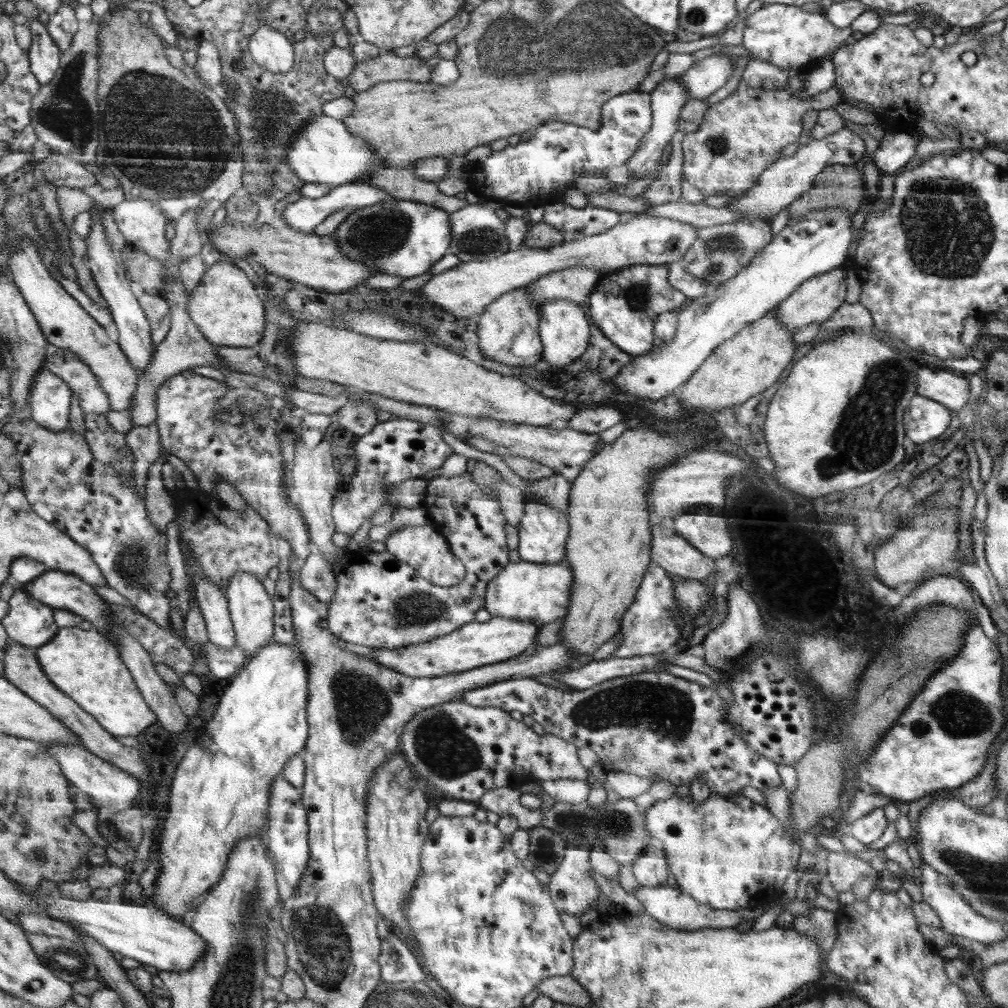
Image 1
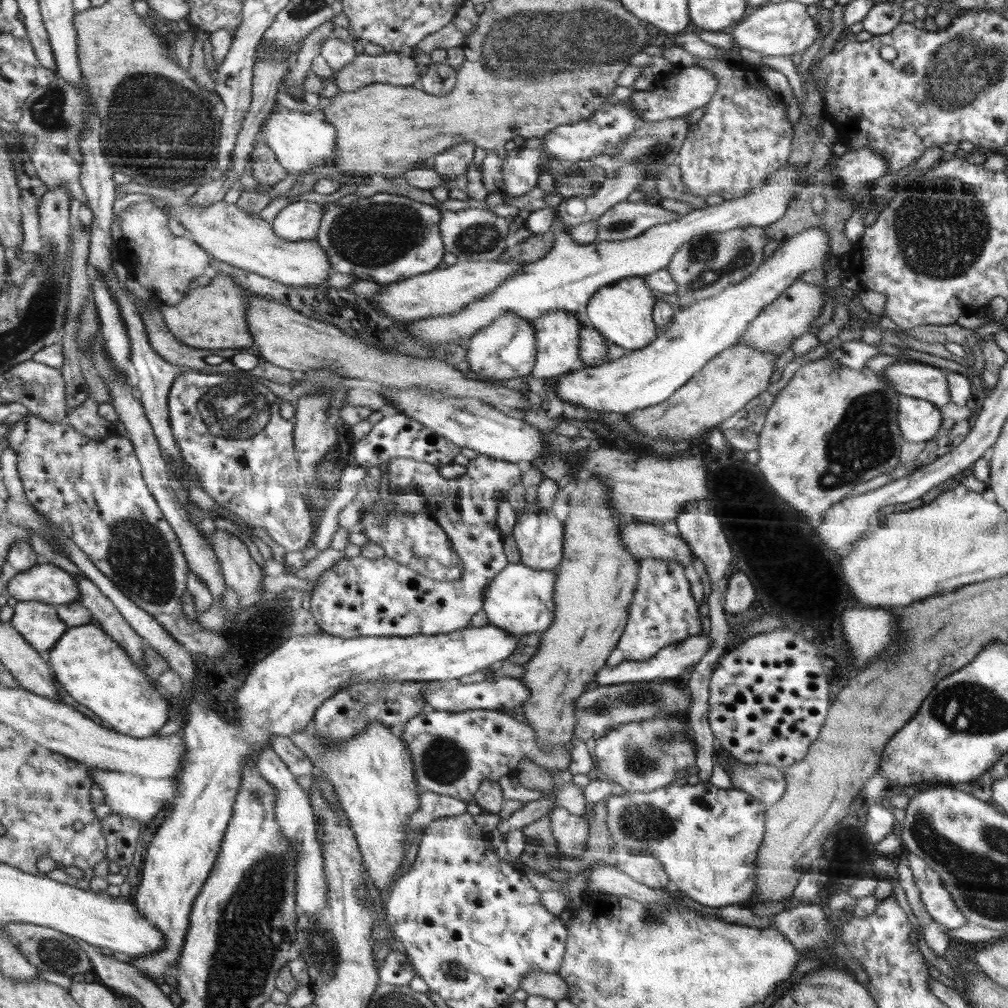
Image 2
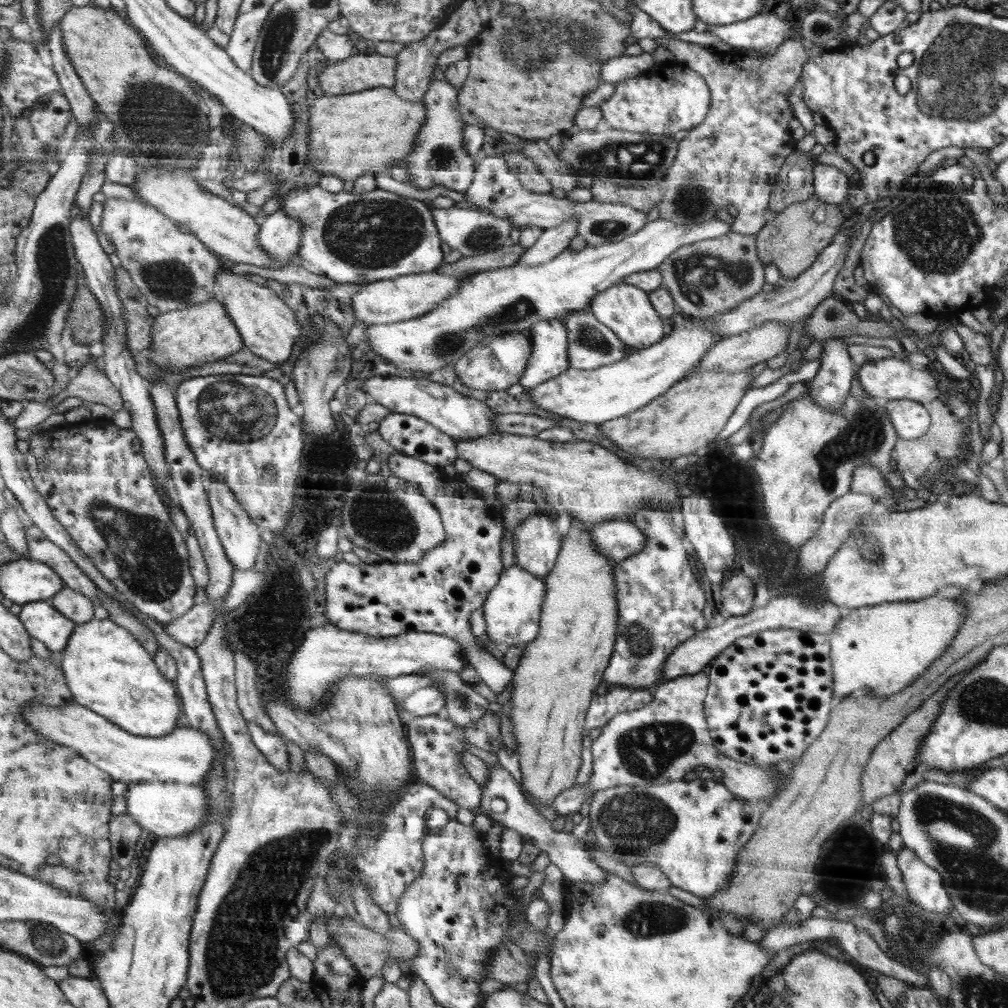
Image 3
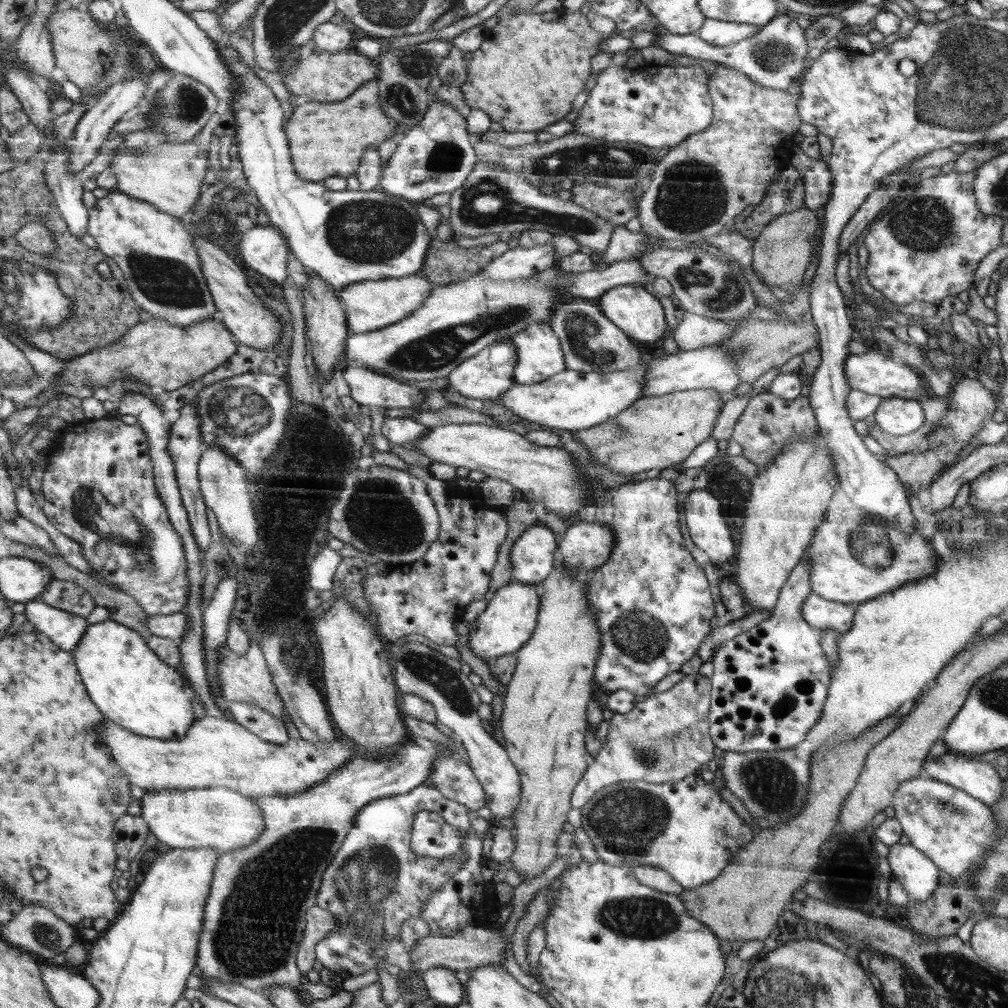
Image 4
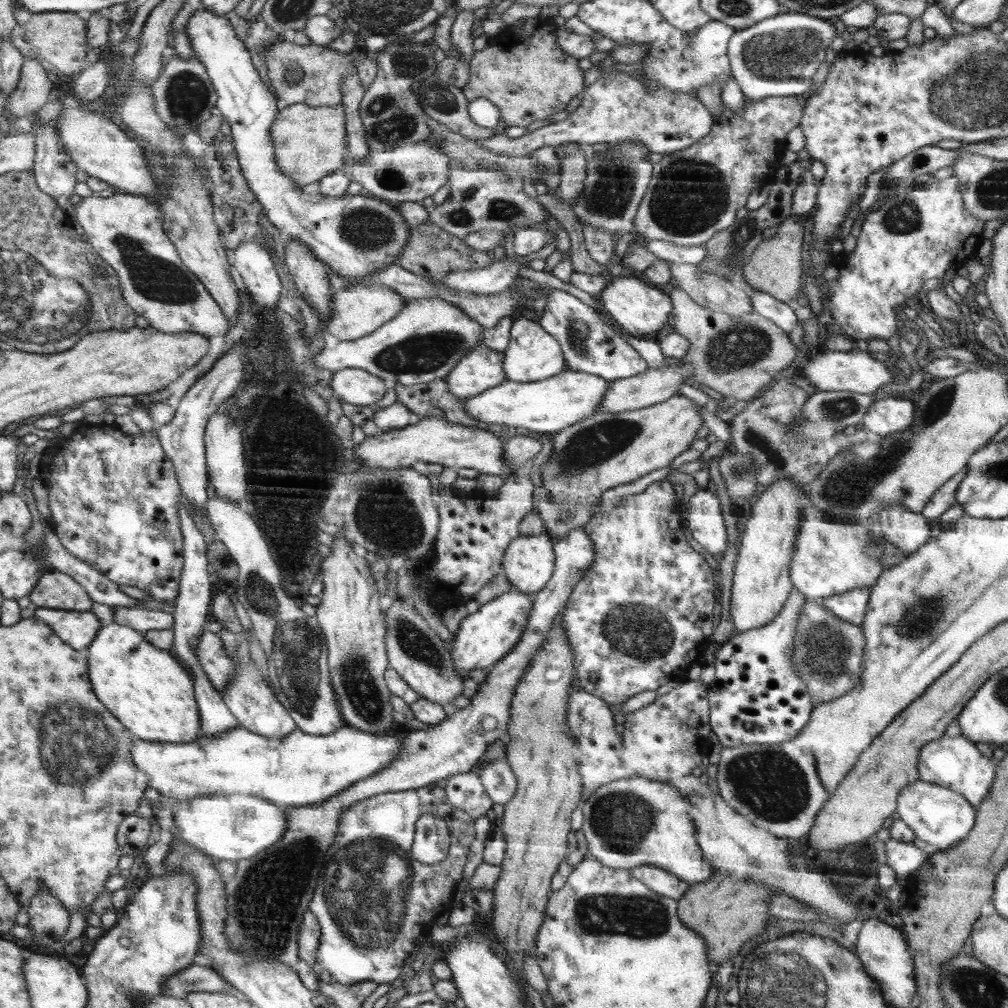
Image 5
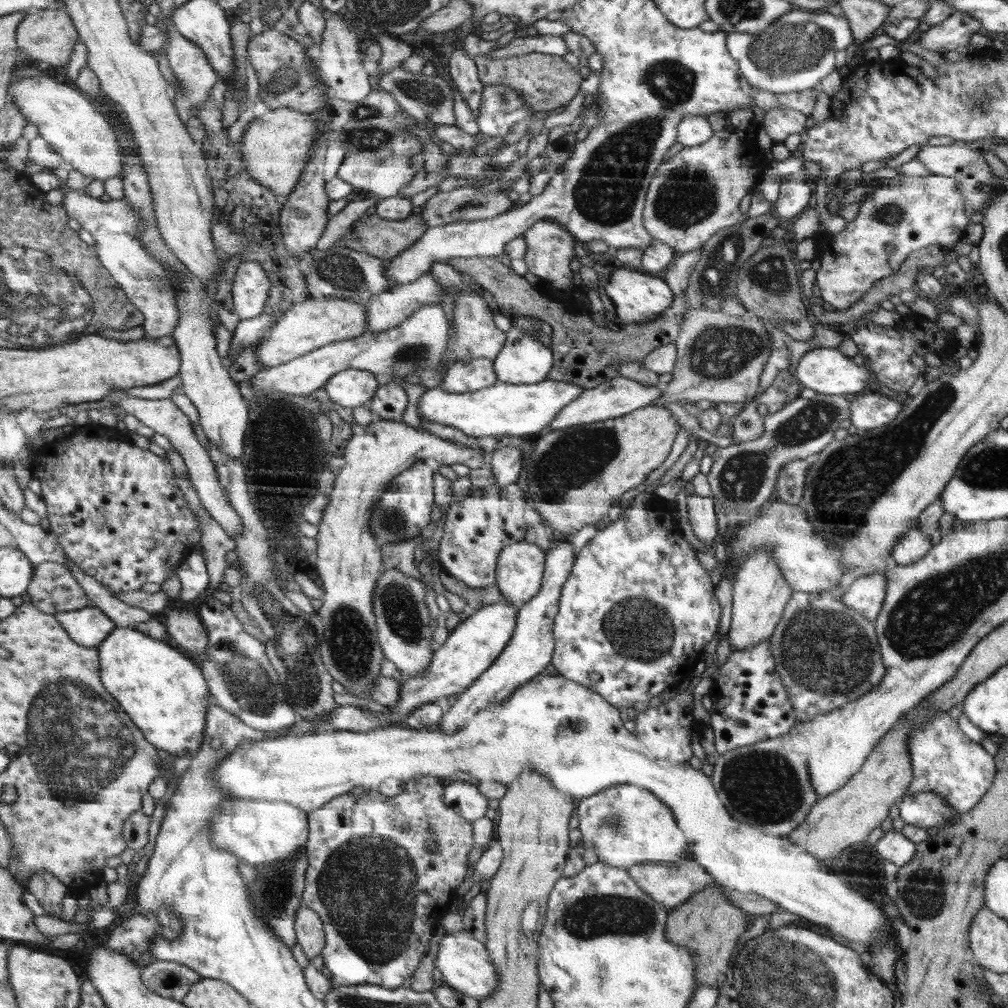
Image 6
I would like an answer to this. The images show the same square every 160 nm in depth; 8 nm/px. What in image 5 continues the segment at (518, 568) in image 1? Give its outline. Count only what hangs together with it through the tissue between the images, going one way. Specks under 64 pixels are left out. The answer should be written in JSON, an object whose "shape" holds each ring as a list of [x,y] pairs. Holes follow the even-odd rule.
{"shape":[[[510,590],[491,602],[481,605],[474,614],[468,615],[458,628],[451,645],[453,667],[459,672],[470,672],[494,665],[508,655],[520,643],[525,634],[535,596],[526,592]]]}

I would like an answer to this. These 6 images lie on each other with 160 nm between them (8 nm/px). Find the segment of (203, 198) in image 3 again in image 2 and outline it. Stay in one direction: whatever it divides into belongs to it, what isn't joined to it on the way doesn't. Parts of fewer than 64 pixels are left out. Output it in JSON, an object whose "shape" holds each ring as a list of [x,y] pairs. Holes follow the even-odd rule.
{"shape":[[[187,199],[167,206],[171,216],[176,216],[190,233],[193,242],[222,262],[295,287],[319,285],[334,273],[328,253],[315,239],[284,240],[274,233],[273,226],[267,221],[247,213],[238,205],[222,200],[205,207],[193,207]]]}

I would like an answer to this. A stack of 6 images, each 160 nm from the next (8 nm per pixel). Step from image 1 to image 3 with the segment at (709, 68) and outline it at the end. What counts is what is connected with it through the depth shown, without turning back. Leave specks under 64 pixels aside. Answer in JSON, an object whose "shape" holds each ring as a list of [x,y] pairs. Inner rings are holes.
{"shape":[[[654,65],[650,74],[640,74],[615,86],[612,96],[600,103],[600,111],[601,119],[616,130],[674,136],[678,131],[690,131],[704,122],[712,104],[705,77],[689,66],[660,68]]]}

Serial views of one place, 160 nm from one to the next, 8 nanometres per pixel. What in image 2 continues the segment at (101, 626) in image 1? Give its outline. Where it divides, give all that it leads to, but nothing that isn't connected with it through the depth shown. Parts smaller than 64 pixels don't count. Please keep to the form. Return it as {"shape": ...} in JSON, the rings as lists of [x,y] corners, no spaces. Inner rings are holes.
{"shape":[[[49,562],[36,564],[28,572],[17,572],[8,582],[6,595],[17,601],[34,600],[56,606],[80,602],[77,578]]]}

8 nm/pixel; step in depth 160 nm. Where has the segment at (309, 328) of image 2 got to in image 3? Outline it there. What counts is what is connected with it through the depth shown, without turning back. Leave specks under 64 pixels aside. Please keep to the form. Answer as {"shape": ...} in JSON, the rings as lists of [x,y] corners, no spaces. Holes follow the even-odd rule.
{"shape":[[[221,266],[217,276],[218,286],[222,292],[225,311],[232,317],[233,323],[241,333],[244,346],[256,356],[265,358],[272,363],[281,363],[290,358],[298,340],[302,340],[301,325],[295,312],[273,291],[259,285],[245,276],[223,271]]]}

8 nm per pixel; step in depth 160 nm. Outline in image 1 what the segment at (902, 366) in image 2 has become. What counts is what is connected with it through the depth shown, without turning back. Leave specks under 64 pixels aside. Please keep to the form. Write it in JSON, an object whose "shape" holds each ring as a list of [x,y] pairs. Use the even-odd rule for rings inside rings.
{"shape":[[[919,368],[917,394],[930,397],[949,409],[966,408],[970,396],[969,376],[954,374],[948,369]]]}

